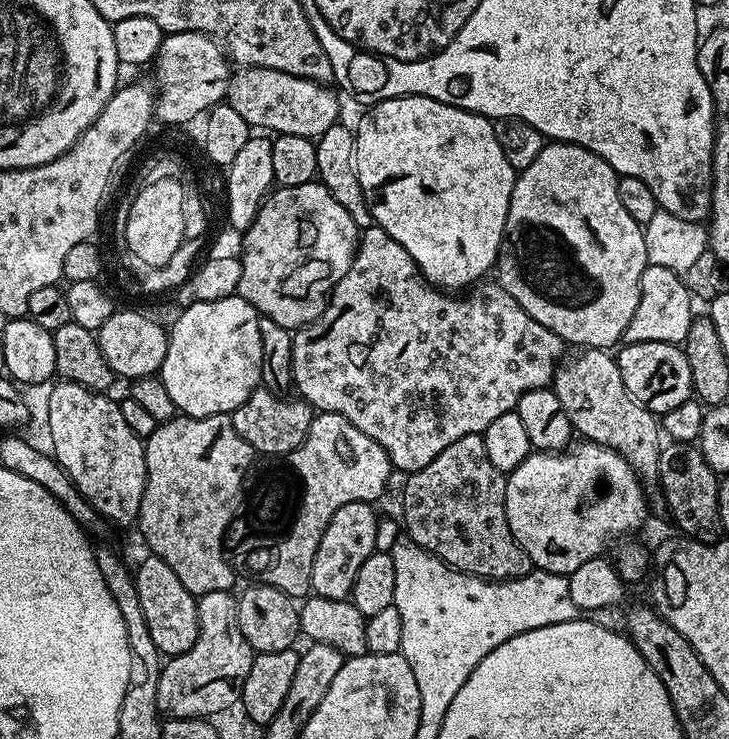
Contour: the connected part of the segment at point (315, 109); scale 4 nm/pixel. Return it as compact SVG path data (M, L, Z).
M244 66L236 71L231 73L228 82L226 103L234 106L234 110L238 110L238 114L242 114L242 118L246 118L253 129L267 130L282 136L298 134L315 141L341 119L341 97L335 91L332 93L333 89L329 85L269 68Z

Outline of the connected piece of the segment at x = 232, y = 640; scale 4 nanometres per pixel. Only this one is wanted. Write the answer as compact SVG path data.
M214 590L214 594L206 594L197 599L198 606L198 638L186 654L171 657L161 667L158 678L157 706L168 718L209 718L226 706L240 702L240 688L246 682L246 674L250 674L250 666L254 653L250 642L246 642L246 634L238 626L236 617L237 597L231 591Z

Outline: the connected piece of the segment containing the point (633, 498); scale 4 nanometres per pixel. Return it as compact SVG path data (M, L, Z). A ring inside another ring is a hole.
M576 442L559 452L536 450L506 476L506 522L510 522L510 534L541 572L571 577L582 562L603 557L604 547L611 540L638 531L648 516L648 508L649 497L630 462L603 444Z

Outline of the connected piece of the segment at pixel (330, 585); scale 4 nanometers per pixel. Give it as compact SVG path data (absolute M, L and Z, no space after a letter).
M367 500L346 502L334 518L330 518L330 526L322 534L322 542L318 542L318 554L314 554L314 570L310 570L311 591L322 598L347 600L354 590L354 578L358 578L358 570L366 558L376 551L378 538L378 522L380 516Z

